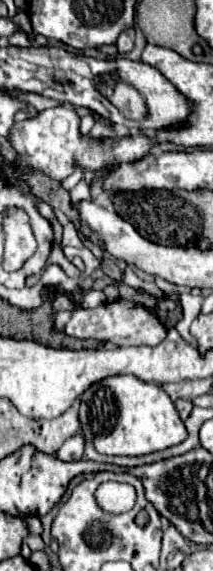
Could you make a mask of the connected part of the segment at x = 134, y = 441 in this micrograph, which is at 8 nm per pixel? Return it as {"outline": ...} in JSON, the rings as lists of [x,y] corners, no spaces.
{"outline":[[[113,375],[113,377],[103,379],[101,383],[93,383],[81,395],[79,423],[81,423],[85,439],[91,441],[99,453],[105,453],[105,455],[145,455],[151,451],[177,445],[187,437],[185,425],[179,419],[179,413],[173,401],[169,399],[169,395],[159,385],[145,383],[133,375]]]}

